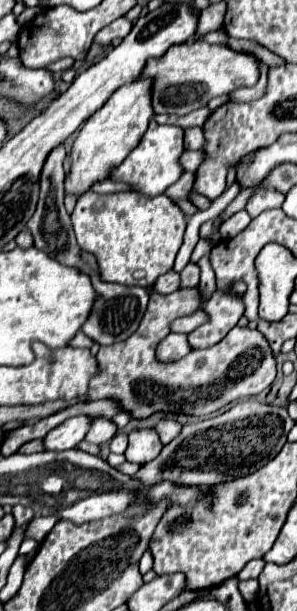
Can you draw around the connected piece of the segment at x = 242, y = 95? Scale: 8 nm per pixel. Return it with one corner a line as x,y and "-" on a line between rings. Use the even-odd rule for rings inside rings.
261,74
261,78
259,78
259,82
255,84
255,86
251,86
251,88
239,88
239,90
235,90
233,94
231,94
231,98
233,100
253,100
253,98
259,98
261,94
263,94
263,90
265,90
265,74

